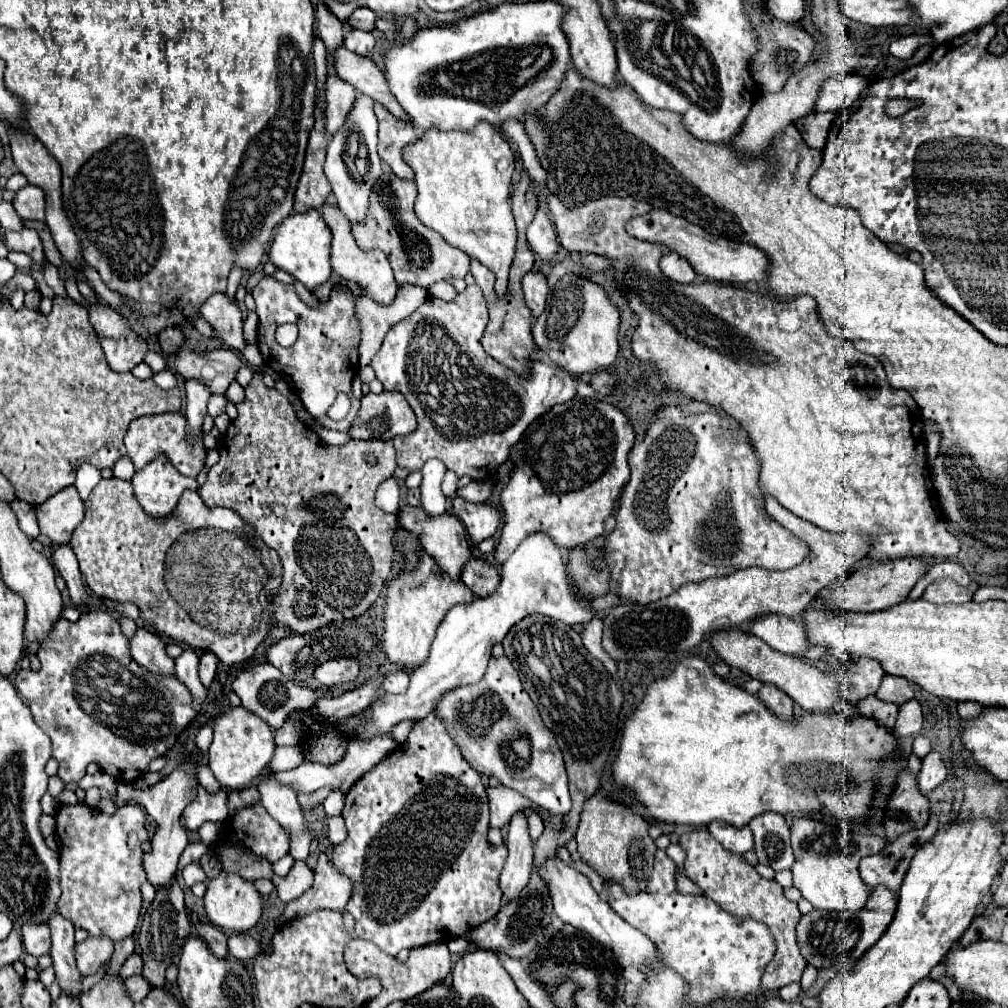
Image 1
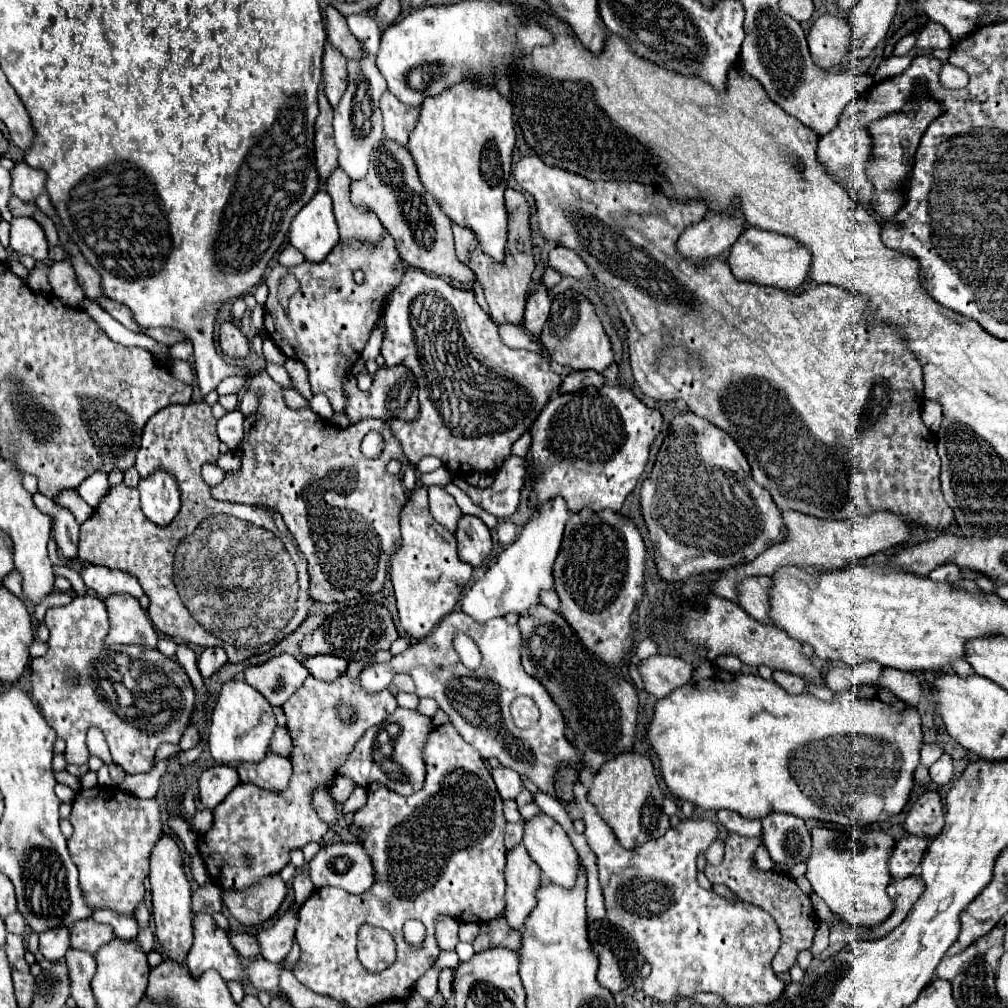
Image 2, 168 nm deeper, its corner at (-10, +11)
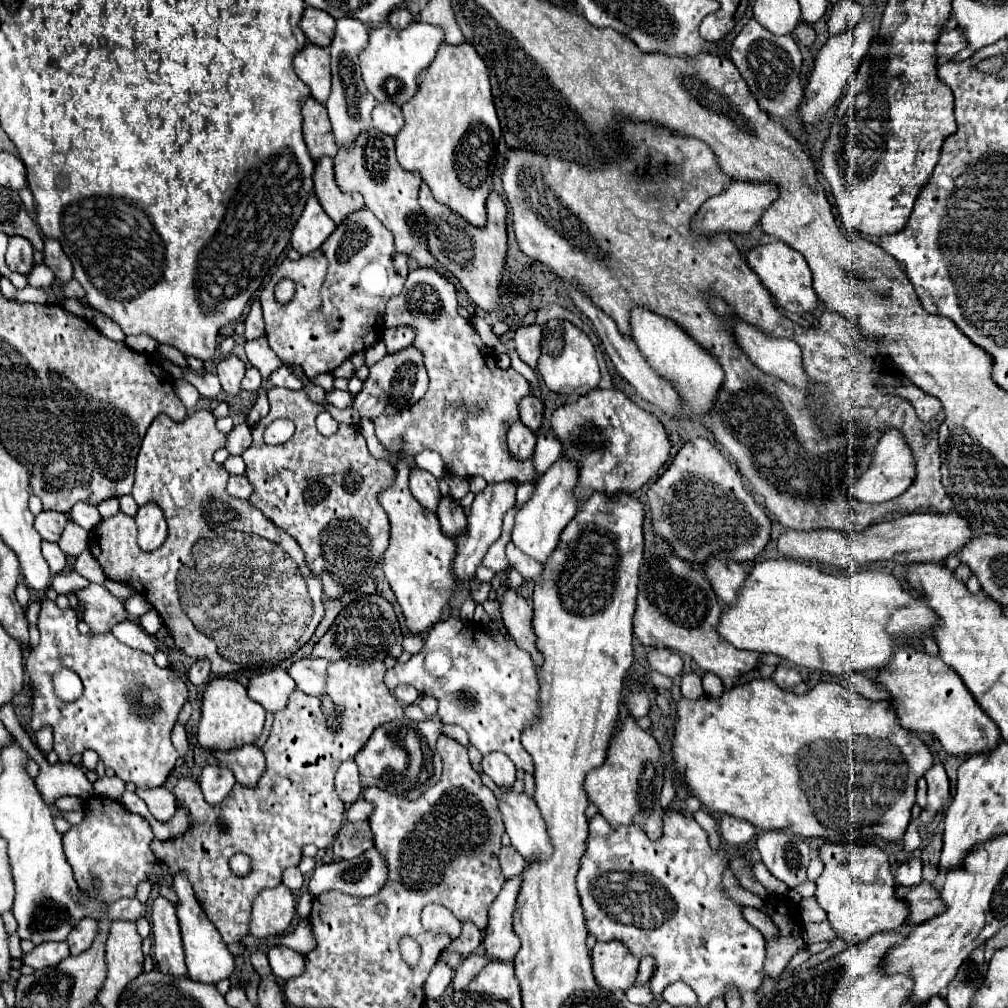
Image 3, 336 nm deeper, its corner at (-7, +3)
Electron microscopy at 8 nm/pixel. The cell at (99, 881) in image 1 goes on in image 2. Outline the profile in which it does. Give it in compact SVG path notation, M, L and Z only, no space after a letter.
M99 786L89 790L81 788L73 802L69 822L73 826L73 836L67 840L67 844L69 844L71 860L79 868L79 882L81 882L85 902L95 910L107 908L119 914L133 914L145 894L143 880L149 874L151 850L157 844L157 840L163 836L159 804L155 800L141 800L119 788L113 788L113 792Z

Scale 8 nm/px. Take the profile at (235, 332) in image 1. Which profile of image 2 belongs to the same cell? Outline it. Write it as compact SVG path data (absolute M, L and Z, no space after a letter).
M229 320L221 326L221 336L219 336L219 346L223 350L223 354L227 354L233 360L243 360L249 356L249 342L247 338L241 334L239 326Z

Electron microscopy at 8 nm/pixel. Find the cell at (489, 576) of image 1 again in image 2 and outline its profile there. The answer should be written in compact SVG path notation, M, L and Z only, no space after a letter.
M463 514L461 524L457 524L455 538L457 538L459 558L463 562L469 562L473 568L483 564L483 560L489 556L493 548L491 532L477 516Z

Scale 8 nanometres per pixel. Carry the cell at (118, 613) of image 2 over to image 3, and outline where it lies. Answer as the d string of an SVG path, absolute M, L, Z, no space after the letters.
M90 584L88 588L76 592L78 600L86 604L84 612L84 622L90 628L92 636L98 634L108 634L112 628L128 618L128 612L116 596L112 596L104 586L100 584Z

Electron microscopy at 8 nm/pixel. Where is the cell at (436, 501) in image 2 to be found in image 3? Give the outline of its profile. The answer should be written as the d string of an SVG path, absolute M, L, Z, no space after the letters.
M412 468L410 470L410 492L414 494L414 498L432 514L438 512L438 504L440 504L440 488L438 488L438 480L424 470Z

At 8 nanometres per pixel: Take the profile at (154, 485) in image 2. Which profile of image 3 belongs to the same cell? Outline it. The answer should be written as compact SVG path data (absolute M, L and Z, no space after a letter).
M148 502L138 508L136 526L138 526L138 544L142 550L160 548L168 536L166 516L156 502Z

